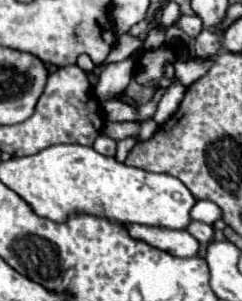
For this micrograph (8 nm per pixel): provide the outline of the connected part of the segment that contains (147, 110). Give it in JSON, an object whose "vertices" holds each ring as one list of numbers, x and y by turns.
{"vertices":[[158,88,158,92,156,92,156,96,148,102,148,104,144,104,144,106,140,106,138,108,138,112,140,112,140,116,136,118,136,122,144,122,144,120,148,120,148,118,152,118,154,116,154,112,156,112,156,104,158,104,158,100,162,98,162,94,164,94,164,88]]}

